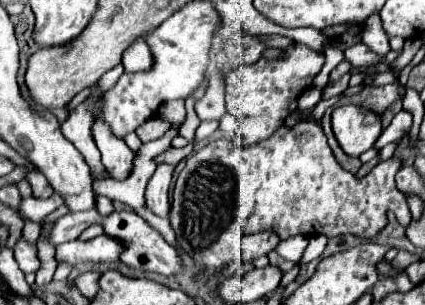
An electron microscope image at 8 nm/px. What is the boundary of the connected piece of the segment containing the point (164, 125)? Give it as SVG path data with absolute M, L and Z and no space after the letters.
M150 118L142 126L138 126L135 133L142 142L150 142L150 140L160 138L168 128L170 128L170 122L162 120L162 118Z

